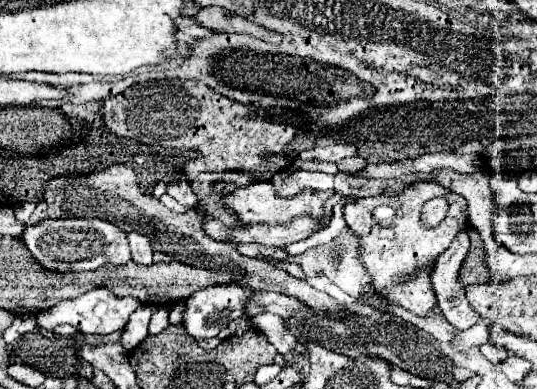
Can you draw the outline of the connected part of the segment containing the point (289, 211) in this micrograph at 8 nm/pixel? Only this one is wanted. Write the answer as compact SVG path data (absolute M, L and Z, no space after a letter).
M268 181L268 183L254 183L254 185L248 185L248 187L234 189L232 193L222 197L222 207L228 213L232 213L238 221L242 221L242 223L286 223L292 217L298 217L302 213L308 213L308 215L312 215L316 219L322 217L324 215L322 203L326 199L330 199L332 195L334 195L332 191L312 191L312 189L306 189L306 191L298 193L292 199L282 199L282 197L278 197L274 193L272 181Z

